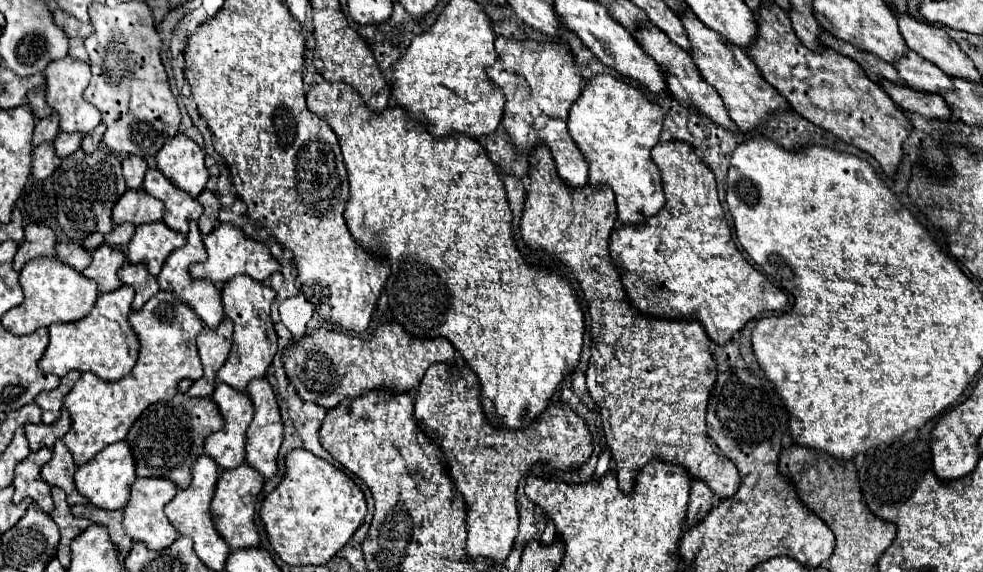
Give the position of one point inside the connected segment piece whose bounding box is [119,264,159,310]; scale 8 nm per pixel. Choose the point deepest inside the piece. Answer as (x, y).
(145, 285)

